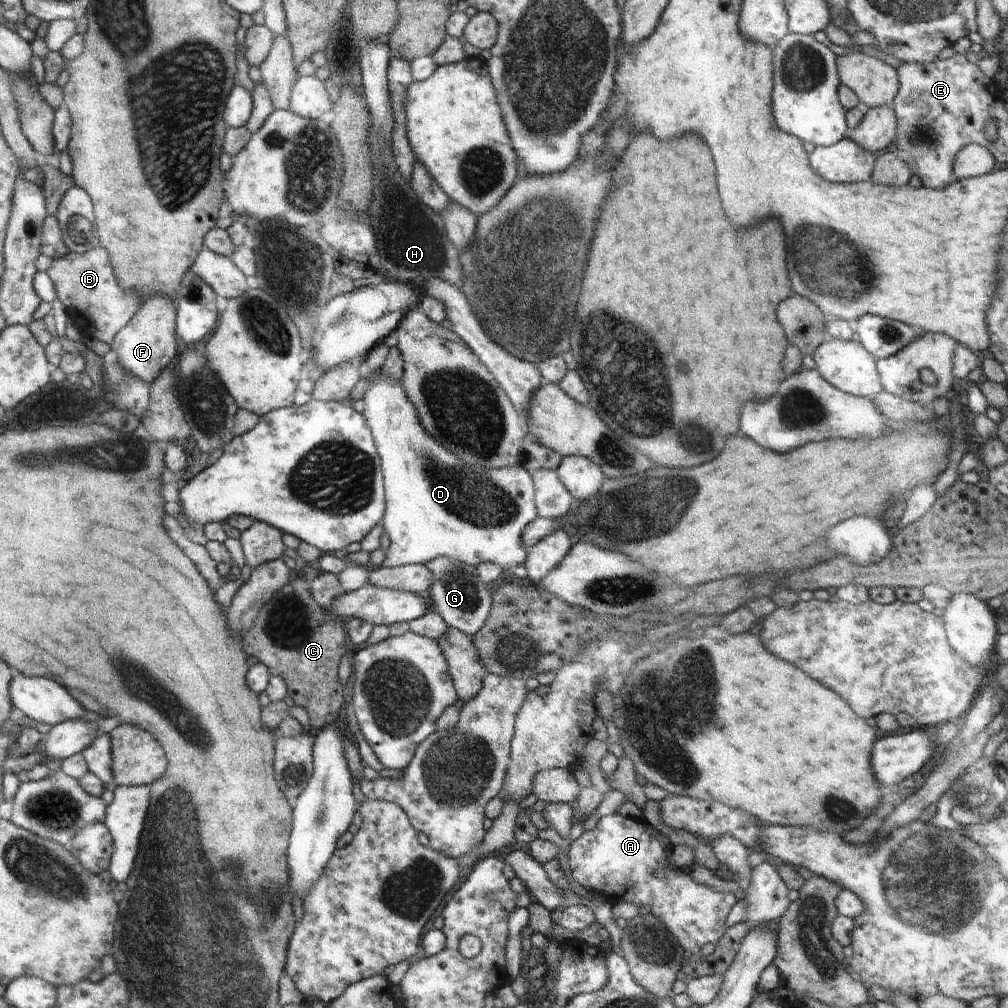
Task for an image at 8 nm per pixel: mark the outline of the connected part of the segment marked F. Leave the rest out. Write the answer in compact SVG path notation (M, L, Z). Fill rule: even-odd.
M152 295L139 306L136 314L123 326L112 339L111 350L116 353L117 361L132 374L138 375L149 383L160 376L162 370L176 356L176 317L177 306L172 298Z

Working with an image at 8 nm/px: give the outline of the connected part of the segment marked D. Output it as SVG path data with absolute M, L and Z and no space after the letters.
M380 369L372 372L368 379L363 413L383 459L384 482L387 486L387 512L381 524L388 534L390 546L381 566L425 565L437 556L447 556L470 566L492 563L510 571L512 566L526 561L527 549L523 547L522 536L538 516L537 506L534 506L532 474L526 471L522 463L476 470L467 467L424 428L419 412L401 381L381 373Z

